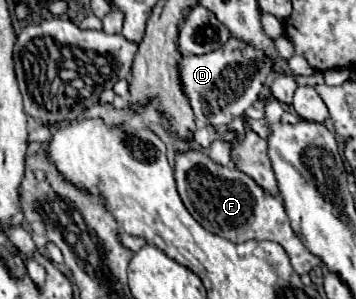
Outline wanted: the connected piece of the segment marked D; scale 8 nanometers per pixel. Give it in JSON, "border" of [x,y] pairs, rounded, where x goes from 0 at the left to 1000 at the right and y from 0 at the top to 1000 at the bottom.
{"border":[[[646,124],[624,164],[607,164],[579,184],[511,184],[500,204],[511,237],[511,298],[534,338],[545,391],[573,418],[640,418],[657,391],[680,385],[713,338],[725,338],[725,311],[736,278],[764,258],[770,231],[753,191]]]}

